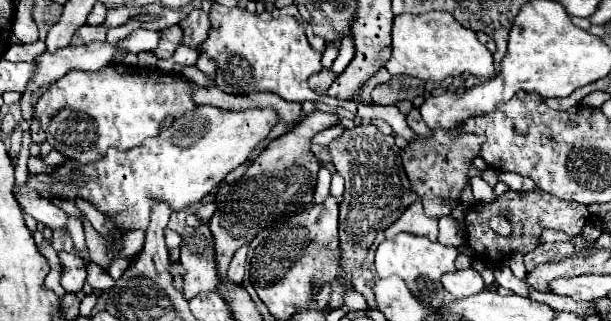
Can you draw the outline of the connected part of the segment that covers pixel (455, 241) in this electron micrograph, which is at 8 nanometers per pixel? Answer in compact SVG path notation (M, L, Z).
M444 215L440 217L440 235L438 241L444 245L454 245L460 247L466 243L466 235L464 235L464 227L460 221L456 221L452 215Z

